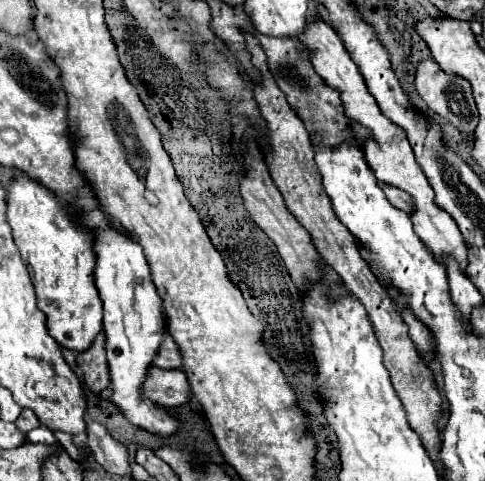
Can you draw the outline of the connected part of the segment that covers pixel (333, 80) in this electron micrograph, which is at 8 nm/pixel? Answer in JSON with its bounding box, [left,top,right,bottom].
[302,19,468,273]

